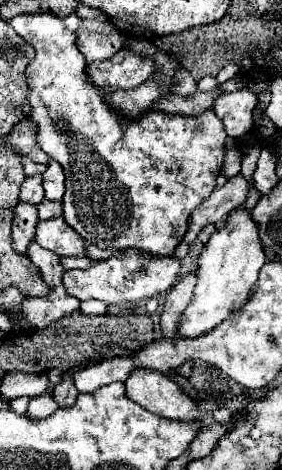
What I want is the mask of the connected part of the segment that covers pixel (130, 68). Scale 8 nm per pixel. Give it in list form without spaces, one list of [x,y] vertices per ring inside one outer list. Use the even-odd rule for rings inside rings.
[[[124,49],[106,61],[90,63],[86,71],[90,81],[104,95],[104,91],[108,93],[114,89],[130,89],[138,83],[144,83],[154,75],[154,63]]]

